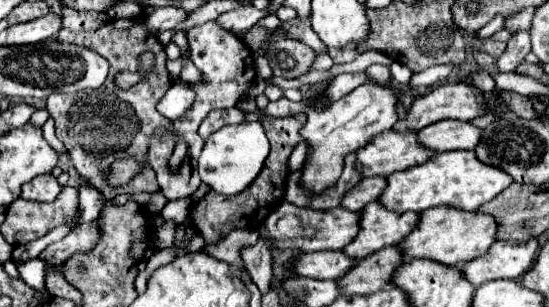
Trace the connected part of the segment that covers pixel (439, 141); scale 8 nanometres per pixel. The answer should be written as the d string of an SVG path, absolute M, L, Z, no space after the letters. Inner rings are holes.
M446 119L418 131L418 143L422 143L422 147L430 147L434 153L474 149L480 141L480 135L482 131L466 121Z

